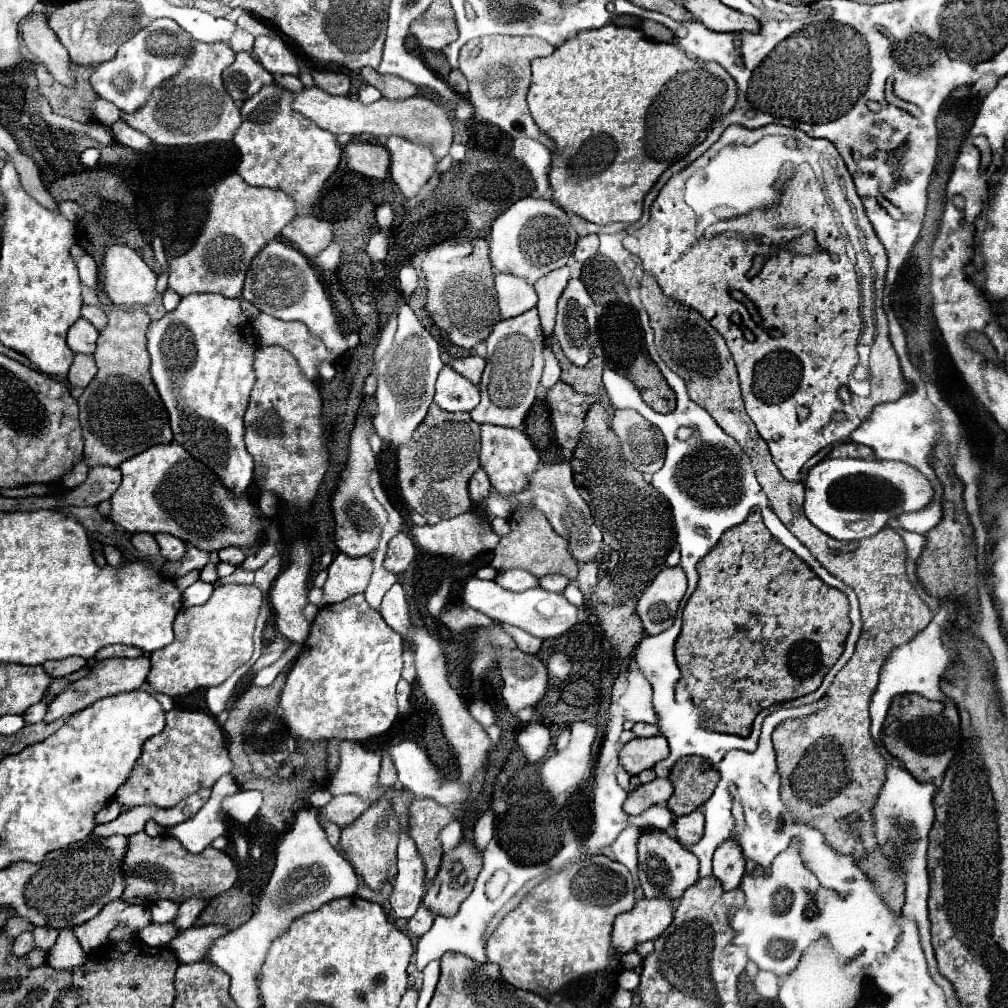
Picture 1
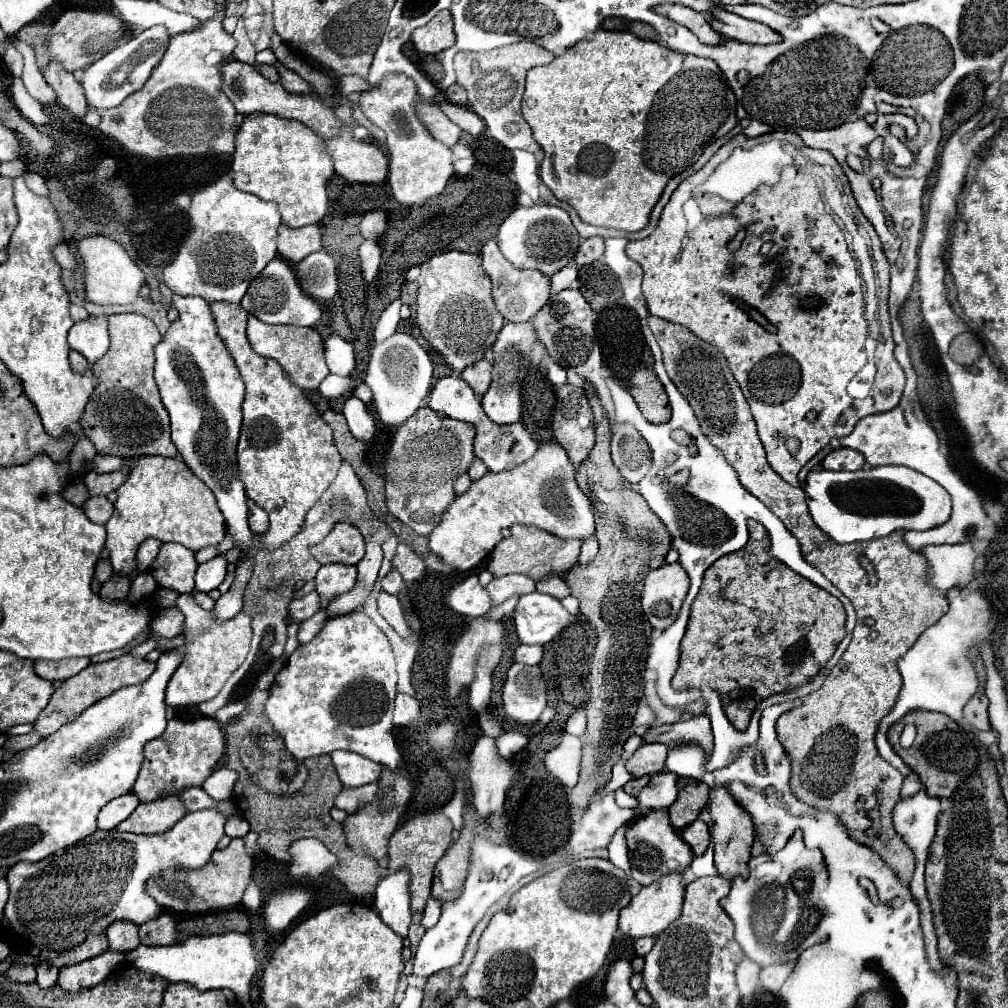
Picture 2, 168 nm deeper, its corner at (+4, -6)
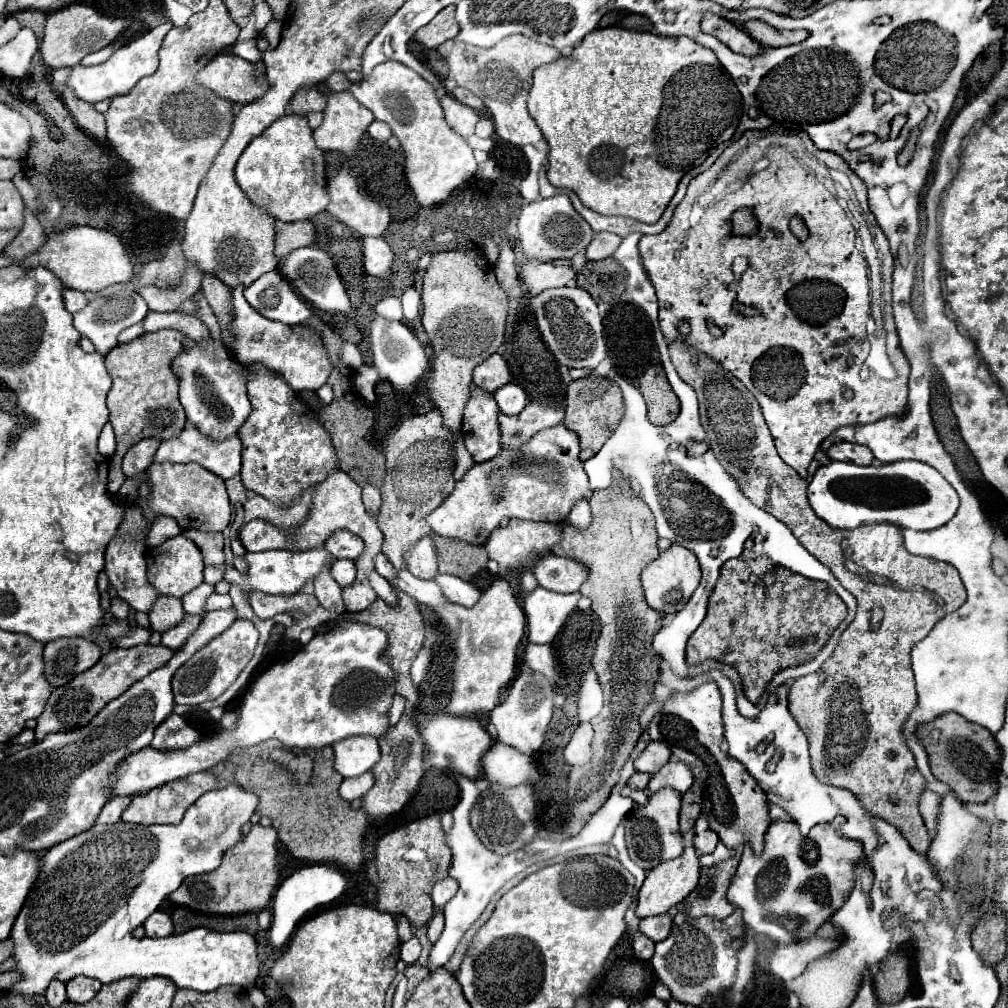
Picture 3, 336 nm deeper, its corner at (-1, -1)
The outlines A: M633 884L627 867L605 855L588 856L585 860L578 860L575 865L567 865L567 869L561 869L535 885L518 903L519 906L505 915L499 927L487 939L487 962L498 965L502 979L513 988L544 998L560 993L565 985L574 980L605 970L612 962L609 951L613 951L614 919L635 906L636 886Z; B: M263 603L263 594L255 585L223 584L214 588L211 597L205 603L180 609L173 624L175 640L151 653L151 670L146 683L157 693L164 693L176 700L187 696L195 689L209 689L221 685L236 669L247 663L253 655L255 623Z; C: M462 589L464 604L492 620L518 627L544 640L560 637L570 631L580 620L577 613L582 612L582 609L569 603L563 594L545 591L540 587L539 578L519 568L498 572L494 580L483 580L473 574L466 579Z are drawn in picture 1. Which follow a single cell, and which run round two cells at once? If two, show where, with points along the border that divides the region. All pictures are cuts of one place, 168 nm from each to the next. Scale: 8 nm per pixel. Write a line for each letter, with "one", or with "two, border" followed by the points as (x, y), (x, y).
A: one
B: one
C: two, border (494, 579), (501, 586), (514, 591), (539, 586)

